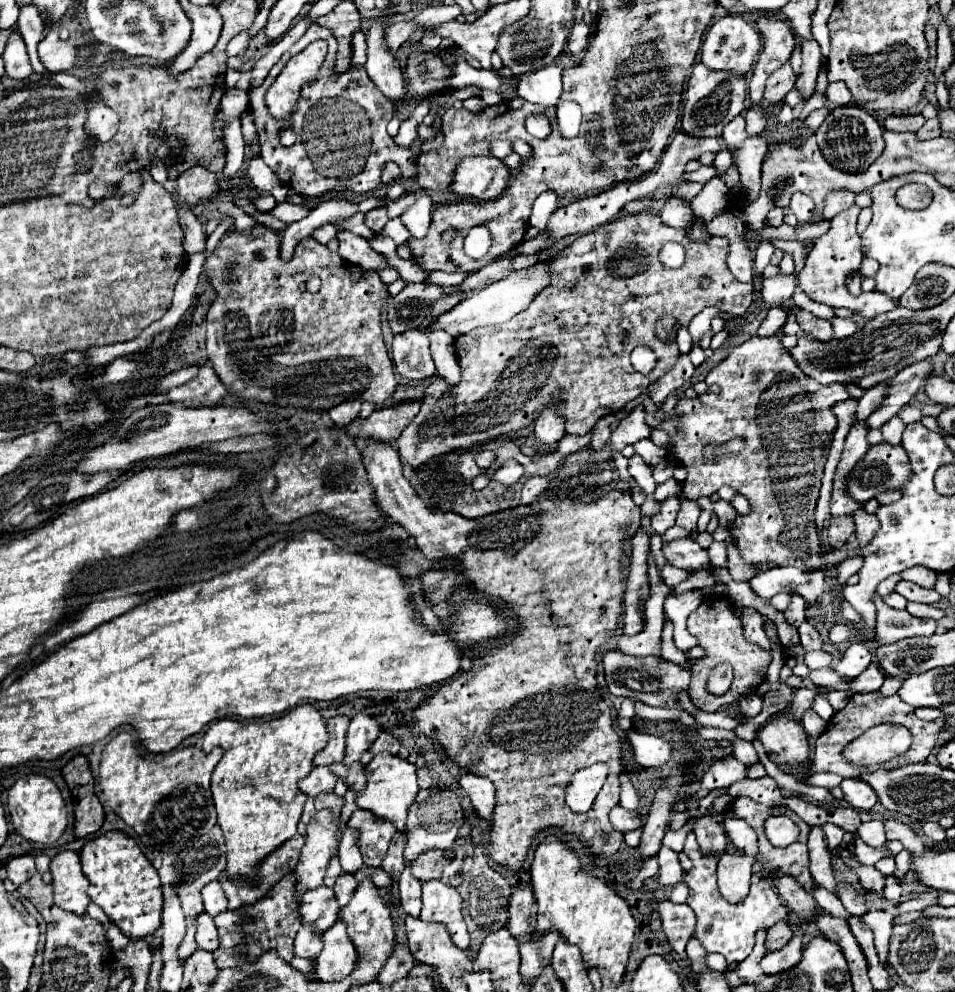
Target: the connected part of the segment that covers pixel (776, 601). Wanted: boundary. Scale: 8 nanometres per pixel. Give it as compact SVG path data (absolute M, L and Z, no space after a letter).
M776 594L776 596L772 596L770 600L766 600L766 604L770 604L772 608L776 608L776 610L780 610L780 612L784 612L784 610L788 608L790 600L792 600L790 594Z

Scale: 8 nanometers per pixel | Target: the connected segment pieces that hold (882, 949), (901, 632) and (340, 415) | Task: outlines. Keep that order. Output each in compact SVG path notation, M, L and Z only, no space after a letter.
M874 912L874 914L864 914L858 920L862 922L862 926L866 926L874 932L874 944L876 944L880 962L886 964L886 960L888 960L888 940L890 940L890 934L892 934L892 916Z
M878 596L876 608L878 608L878 626L876 626L876 638L874 644L882 646L888 642L896 642L906 636L930 636L936 630L936 620L932 618L916 618L910 616L904 610L894 610L886 606Z
M352 400L352 402L342 402L338 406L332 406L328 410L328 416L332 418L334 424L346 424L346 420L354 420L358 412L360 412L360 402Z

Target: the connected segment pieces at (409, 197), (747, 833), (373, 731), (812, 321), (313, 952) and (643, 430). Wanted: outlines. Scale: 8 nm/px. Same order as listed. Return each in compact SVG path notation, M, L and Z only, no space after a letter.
M406 193L398 201L390 202L387 205L388 217L390 219L401 215L409 206L411 206L417 199L416 193Z
M728 816L724 818L724 830L728 834L728 838L732 840L732 844L744 852L744 854L754 854L758 852L758 846L756 846L756 832L744 822L744 820L738 820L734 816Z
M358 712L350 720L350 728L346 734L346 758L344 760L348 764L360 760L362 752L368 750L372 746L372 742L378 738L378 732L380 732L378 720L374 716Z
M798 310L798 316L796 316L796 318L798 318L800 328L802 328L808 336L818 338L818 340L822 340L822 342L830 342L830 340L834 338L834 330L832 330L832 324L830 324L830 322L820 320L820 318L816 318L816 316L804 312L804 310Z
M304 924L296 934L294 954L300 958L316 958L320 950L322 950L322 936L314 934L314 926Z
M638 404L622 422L620 426L612 432L612 438L610 438L610 444L602 450L602 452L596 452L596 458L594 462L604 462L604 460L610 460L612 452L616 450L622 450L626 444L634 444L642 438L648 438L652 434L652 426L646 424L646 410L642 404Z

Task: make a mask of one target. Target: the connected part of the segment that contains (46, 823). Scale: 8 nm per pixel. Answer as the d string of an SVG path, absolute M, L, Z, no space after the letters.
M28 774L12 784L12 788L8 790L8 812L16 832L26 840L34 840L40 844L54 844L62 836L68 820L58 786L52 778L42 774Z

